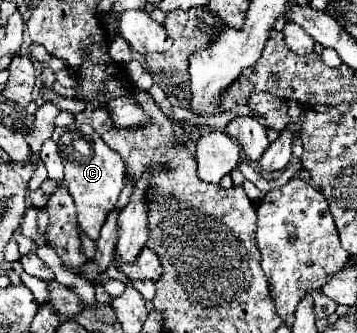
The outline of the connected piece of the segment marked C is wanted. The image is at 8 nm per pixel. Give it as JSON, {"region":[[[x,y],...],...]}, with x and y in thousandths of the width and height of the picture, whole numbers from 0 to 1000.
{"region":[[[230,378],[218,402],[202,414],[174,414],[174,384],[157,384],[146,402],[146,420],[162,432],[168,468],[179,480],[179,559],[190,565],[213,637],[218,637],[218,679],[269,721],[280,703],[280,685],[297,661],[297,643],[325,619],[331,583],[347,565],[353,541],[353,498],[331,456],[303,444],[280,402],[258,390],[252,378]]]}

